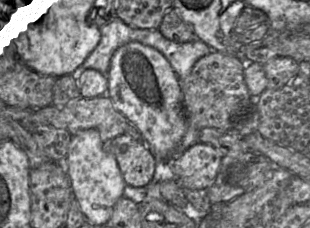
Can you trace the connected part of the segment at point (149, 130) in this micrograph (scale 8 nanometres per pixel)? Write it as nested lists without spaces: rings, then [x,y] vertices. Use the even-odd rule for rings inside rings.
[[[129,42],[114,52],[107,78],[107,96],[114,107],[139,128],[155,157],[165,161],[187,131],[181,82],[170,62],[153,47]]]

